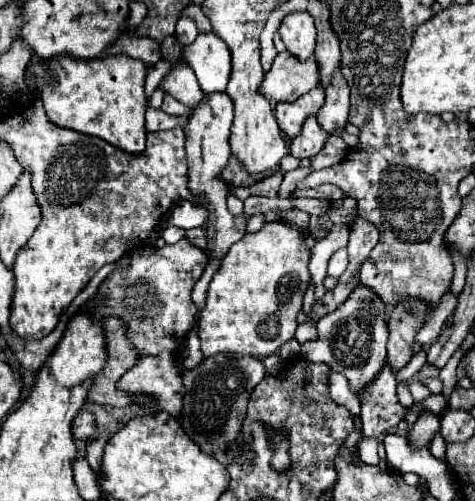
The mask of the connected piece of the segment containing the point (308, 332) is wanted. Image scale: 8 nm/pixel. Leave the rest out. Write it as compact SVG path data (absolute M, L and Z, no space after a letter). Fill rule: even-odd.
M305 321L305 323L299 323L299 325L297 325L297 335L295 335L295 339L297 339L299 343L311 341L311 339L315 339L315 335L317 335L315 327L313 327L313 325L309 325L307 321Z

